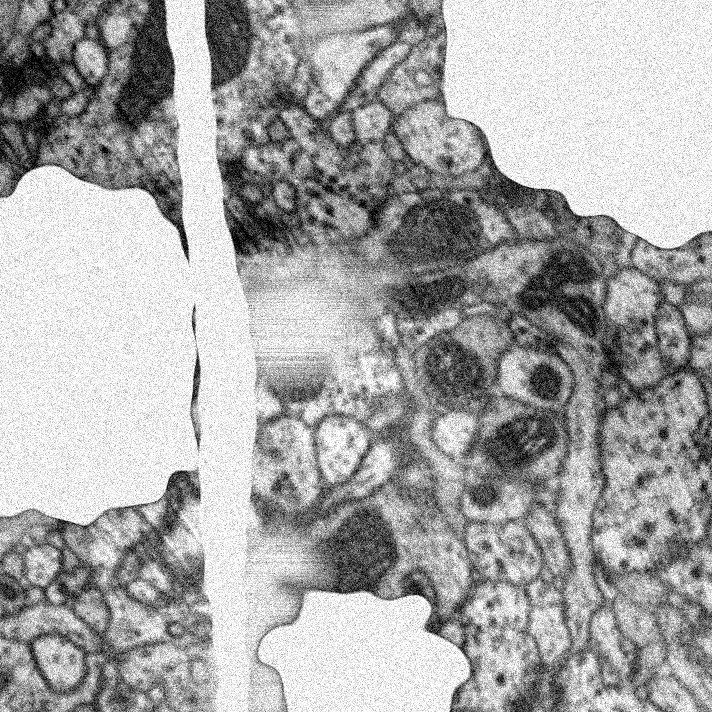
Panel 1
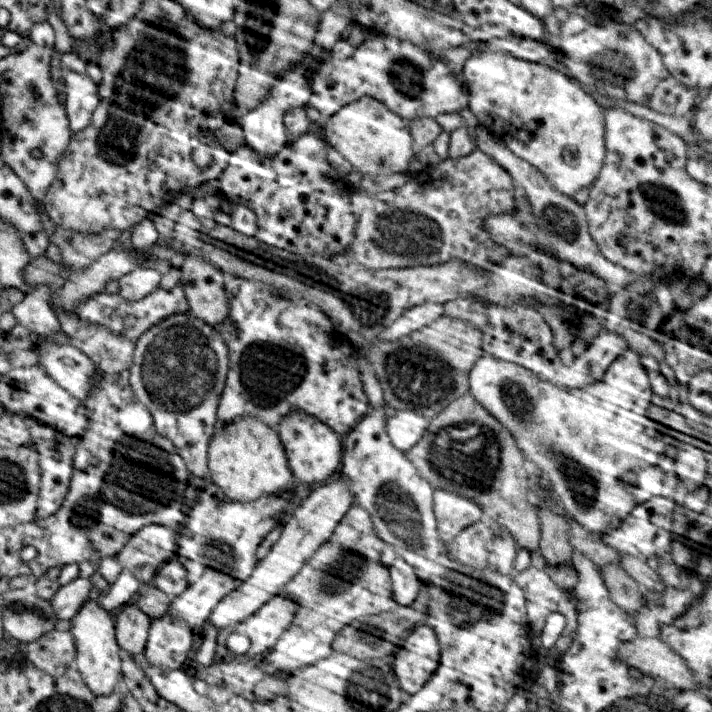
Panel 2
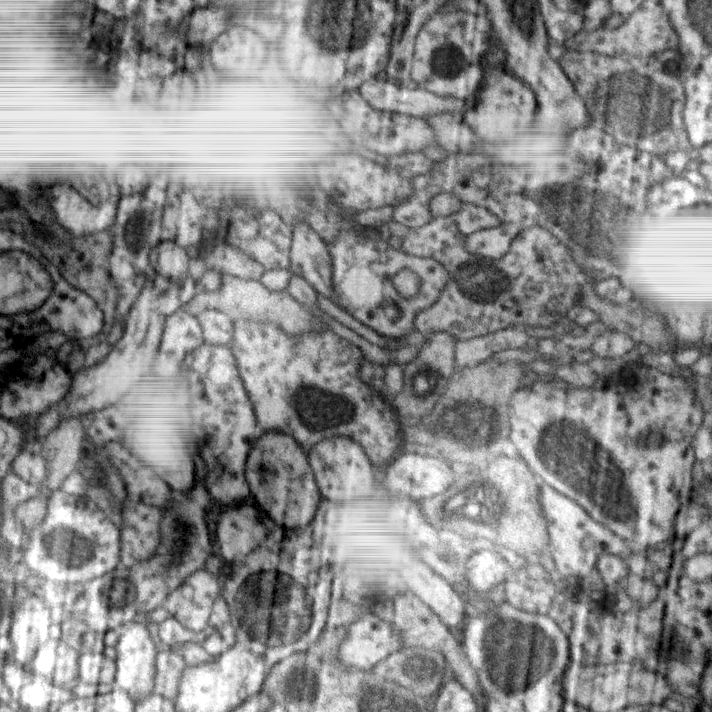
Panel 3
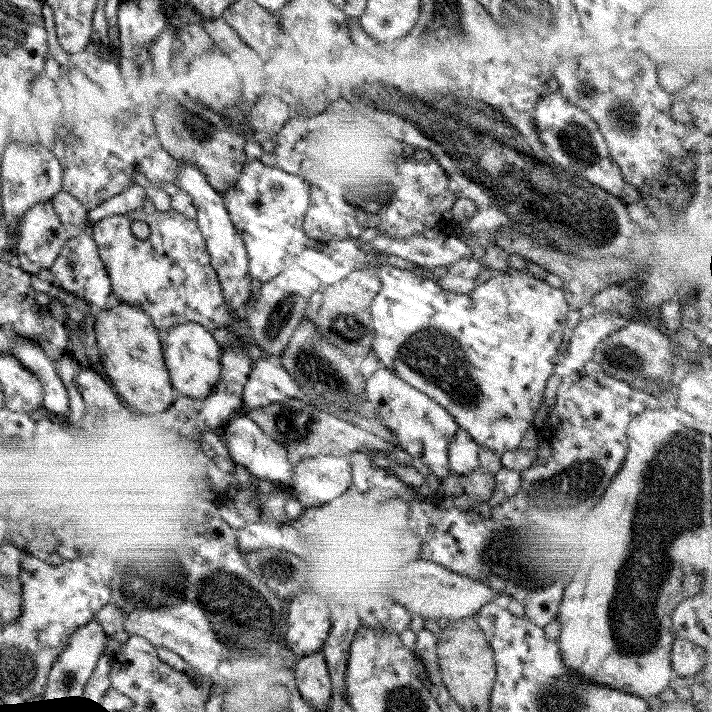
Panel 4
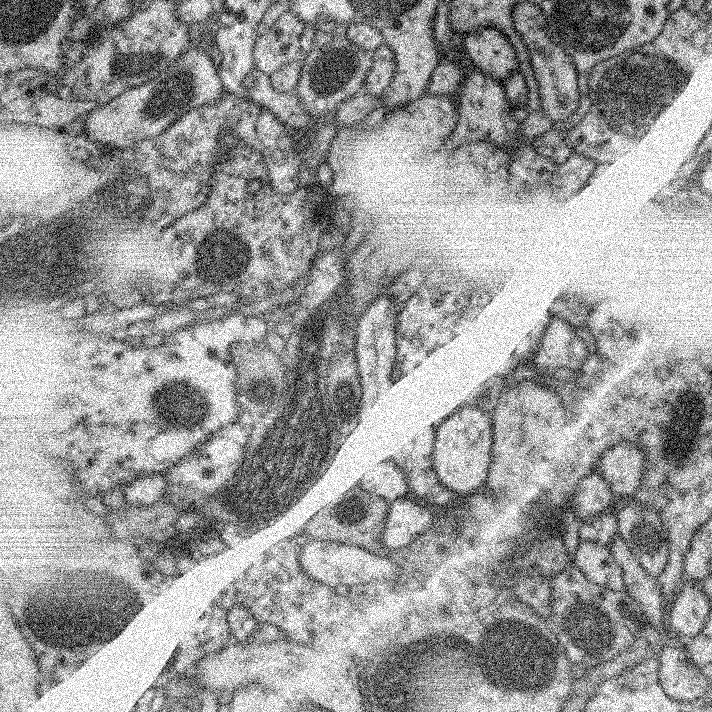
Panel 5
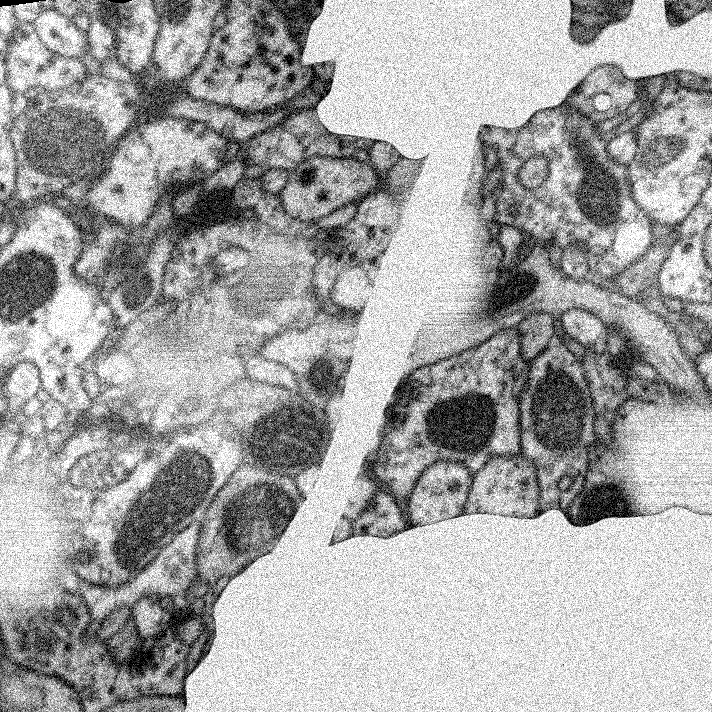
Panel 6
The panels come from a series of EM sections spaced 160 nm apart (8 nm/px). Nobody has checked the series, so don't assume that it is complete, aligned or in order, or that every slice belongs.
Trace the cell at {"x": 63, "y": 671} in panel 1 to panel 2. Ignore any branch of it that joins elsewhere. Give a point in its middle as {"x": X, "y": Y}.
{"x": 98, "y": 662}

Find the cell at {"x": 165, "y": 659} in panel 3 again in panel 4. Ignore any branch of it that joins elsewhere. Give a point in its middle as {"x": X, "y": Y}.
{"x": 5, "y": 560}

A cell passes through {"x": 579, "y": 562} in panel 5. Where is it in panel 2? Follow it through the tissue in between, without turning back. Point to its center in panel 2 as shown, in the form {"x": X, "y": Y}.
{"x": 119, "y": 593}

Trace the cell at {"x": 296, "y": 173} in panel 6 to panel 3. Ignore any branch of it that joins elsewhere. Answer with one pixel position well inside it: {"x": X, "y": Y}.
{"x": 354, "y": 184}

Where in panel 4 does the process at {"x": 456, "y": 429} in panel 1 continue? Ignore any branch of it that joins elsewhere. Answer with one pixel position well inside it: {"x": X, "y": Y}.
{"x": 265, "y": 384}

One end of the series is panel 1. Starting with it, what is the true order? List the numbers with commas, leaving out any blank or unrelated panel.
1, 2, 6, 3, 4, 5

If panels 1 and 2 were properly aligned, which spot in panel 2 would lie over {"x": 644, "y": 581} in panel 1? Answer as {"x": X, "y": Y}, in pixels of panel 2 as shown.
{"x": 636, "y": 562}

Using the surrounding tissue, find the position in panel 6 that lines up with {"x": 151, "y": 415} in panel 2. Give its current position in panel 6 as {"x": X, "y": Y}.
{"x": 591, "y": 460}

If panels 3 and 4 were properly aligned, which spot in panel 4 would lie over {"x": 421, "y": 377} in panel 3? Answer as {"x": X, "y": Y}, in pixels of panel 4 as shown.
{"x": 285, "y": 281}

